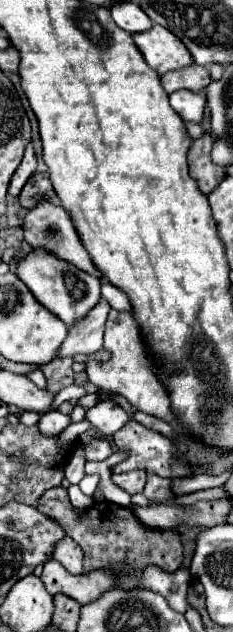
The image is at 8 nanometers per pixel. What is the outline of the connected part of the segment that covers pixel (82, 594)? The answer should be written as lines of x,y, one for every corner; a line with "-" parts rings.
47,560
43,564
41,580
51,596
65,594
79,604
93,602
99,594
103,594
109,588
115,588
115,576
111,572
87,572
87,574
70,574
57,562

